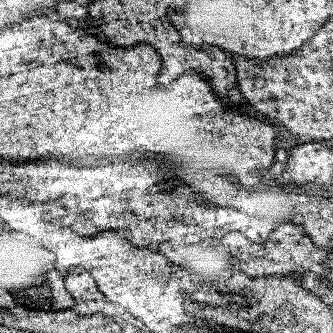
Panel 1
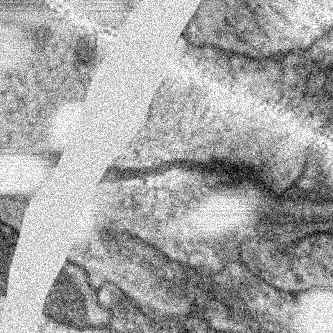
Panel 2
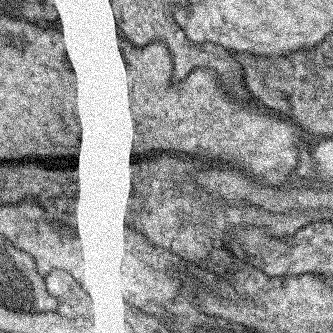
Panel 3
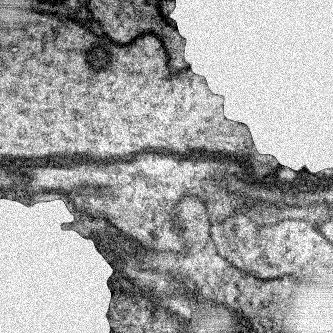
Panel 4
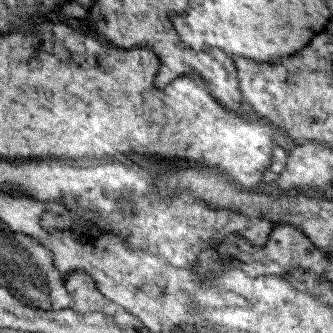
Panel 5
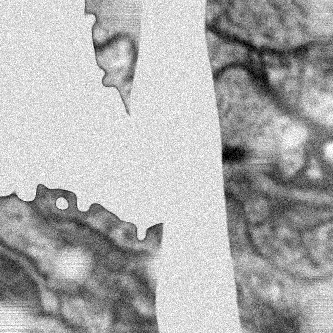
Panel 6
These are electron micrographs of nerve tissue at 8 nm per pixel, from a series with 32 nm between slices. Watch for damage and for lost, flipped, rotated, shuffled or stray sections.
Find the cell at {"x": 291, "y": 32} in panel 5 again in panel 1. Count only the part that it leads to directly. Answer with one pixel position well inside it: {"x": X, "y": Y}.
{"x": 271, "y": 10}

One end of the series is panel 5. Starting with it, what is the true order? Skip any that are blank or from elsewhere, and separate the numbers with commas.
5, 1, 3, 2, 6, 4

